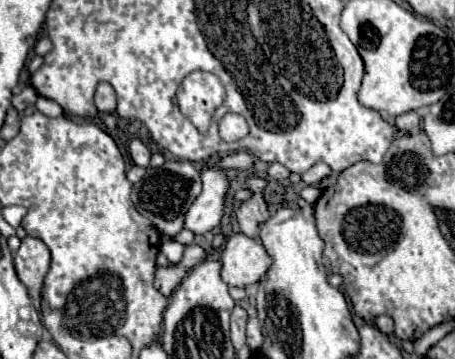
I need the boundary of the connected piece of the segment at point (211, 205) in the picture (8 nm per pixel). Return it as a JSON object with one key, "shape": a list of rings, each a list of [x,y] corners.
{"shape":[[[205,167],[201,171],[201,179],[205,183],[203,191],[185,213],[185,229],[193,231],[195,235],[203,235],[219,225],[225,193],[229,187],[225,171],[215,167]]]}

